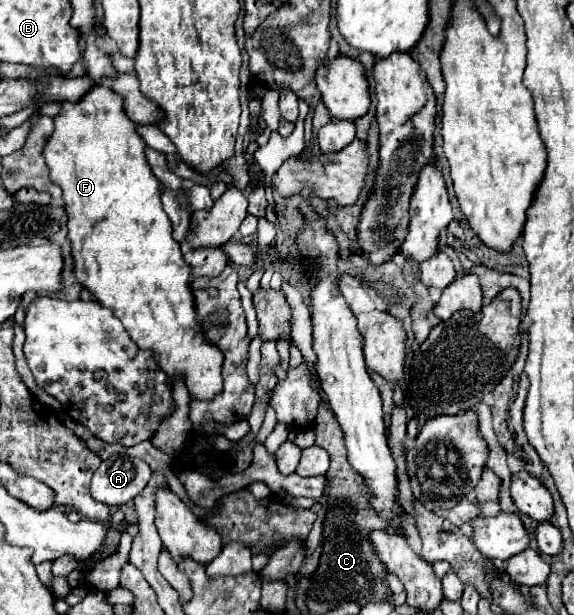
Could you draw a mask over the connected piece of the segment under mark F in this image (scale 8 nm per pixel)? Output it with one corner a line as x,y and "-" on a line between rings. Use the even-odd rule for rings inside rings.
94,85
78,103
62,103
62,113
54,119
56,129
44,147
50,179
62,187
66,203
74,275
102,305
120,317
140,349
152,349
156,353
160,369
170,381
184,375
192,399
214,399
222,391
222,353
204,339
194,323
196,309
190,289
190,265
184,261
180,245
172,239
172,223
160,203
158,179
146,163
146,143
136,133
136,125
126,117
122,103
122,97
106,85

